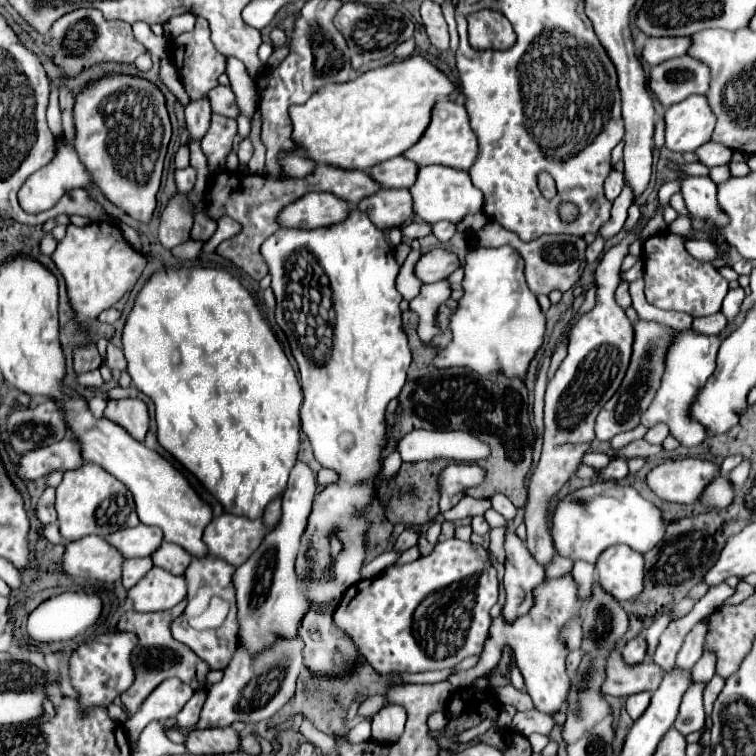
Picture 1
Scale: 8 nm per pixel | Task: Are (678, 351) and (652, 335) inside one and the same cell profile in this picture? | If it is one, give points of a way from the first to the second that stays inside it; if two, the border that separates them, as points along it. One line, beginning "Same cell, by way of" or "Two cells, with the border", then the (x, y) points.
Two cells, with the border (641, 422), (642, 415), (648, 410), (658, 387), (661, 385), (661, 378), (665, 371), (666, 349), (670, 346), (673, 339), (673, 330)

